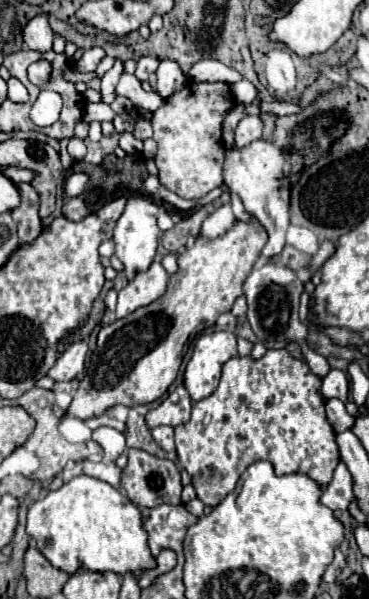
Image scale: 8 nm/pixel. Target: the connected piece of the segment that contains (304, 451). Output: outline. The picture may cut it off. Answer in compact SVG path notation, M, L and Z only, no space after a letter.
M268 350L260 360L230 358L222 366L218 388L208 398L194 402L190 422L176 428L176 454L192 478L198 498L206 506L218 506L234 490L244 470L258 460L272 462L278 476L302 472L328 486L340 452L326 420L320 384L322 378L286 350Z

